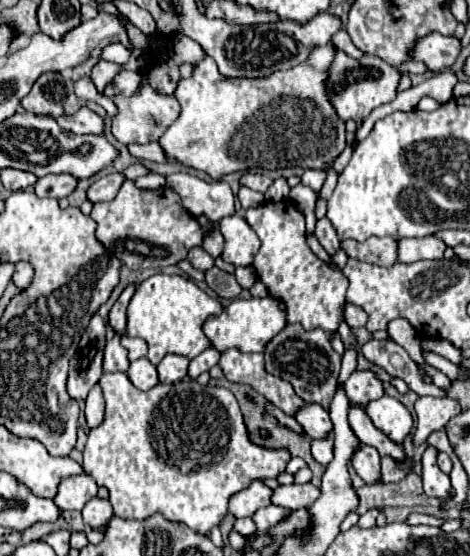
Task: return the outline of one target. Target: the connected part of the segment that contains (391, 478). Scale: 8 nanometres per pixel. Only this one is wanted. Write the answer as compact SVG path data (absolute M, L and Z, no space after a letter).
M382 457L380 469L380 483L398 483L404 479L404 471L396 467L396 461L390 457Z

